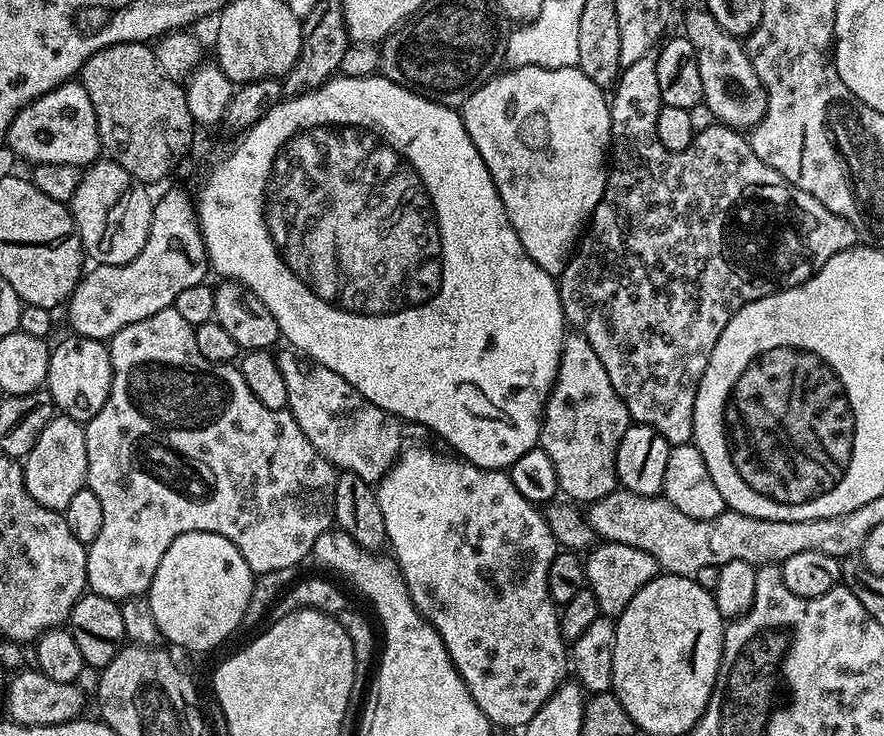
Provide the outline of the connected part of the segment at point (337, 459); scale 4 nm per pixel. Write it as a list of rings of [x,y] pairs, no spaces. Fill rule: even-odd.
[[[284,346],[275,357],[286,382],[287,411],[292,413],[294,422],[298,422],[302,434],[310,438],[310,446],[340,472],[353,472],[368,484],[379,484],[406,447],[405,421],[382,410],[382,406],[374,406],[374,402],[358,394],[342,374],[334,374],[334,370],[316,360],[297,358],[291,347]]]

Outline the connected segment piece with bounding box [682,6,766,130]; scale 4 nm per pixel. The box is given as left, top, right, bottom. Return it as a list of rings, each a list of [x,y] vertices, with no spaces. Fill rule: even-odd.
[[[703,6],[692,8],[684,16],[683,35],[687,36],[690,46],[694,46],[694,54],[698,58],[698,74],[702,78],[703,103],[713,111],[716,122],[726,128],[751,130],[766,114],[766,92],[754,66],[748,57],[748,49],[737,37],[726,34],[718,22],[714,22],[714,14],[710,14]]]

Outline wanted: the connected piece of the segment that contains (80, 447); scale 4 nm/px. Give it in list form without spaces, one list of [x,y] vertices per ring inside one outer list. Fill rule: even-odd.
[[[63,414],[53,416],[52,421],[38,434],[38,442],[34,442],[34,450],[23,457],[24,485],[42,506],[63,514],[66,506],[74,499],[74,494],[82,490],[88,483],[88,459],[86,458],[86,434],[84,424],[72,420]]]

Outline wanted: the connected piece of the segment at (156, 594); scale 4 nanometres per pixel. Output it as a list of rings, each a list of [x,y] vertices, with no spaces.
[[[191,532],[170,542],[146,599],[165,641],[192,652],[208,652],[243,625],[253,583],[254,574],[234,542],[222,538],[222,534]]]

